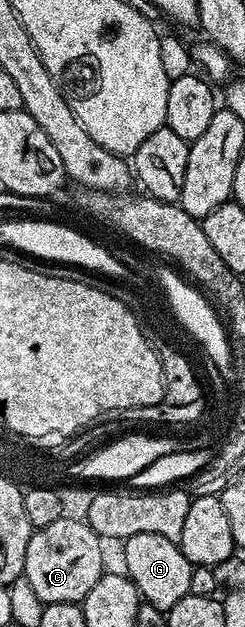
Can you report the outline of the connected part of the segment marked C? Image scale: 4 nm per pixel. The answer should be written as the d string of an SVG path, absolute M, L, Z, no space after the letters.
M62 515L49 525L35 529L31 541L27 545L26 560L24 562L24 578L29 580L31 589L38 594L39 599L51 605L59 602L82 602L95 583L101 579L103 568L103 541L88 525L86 520L73 519L69 515Z

